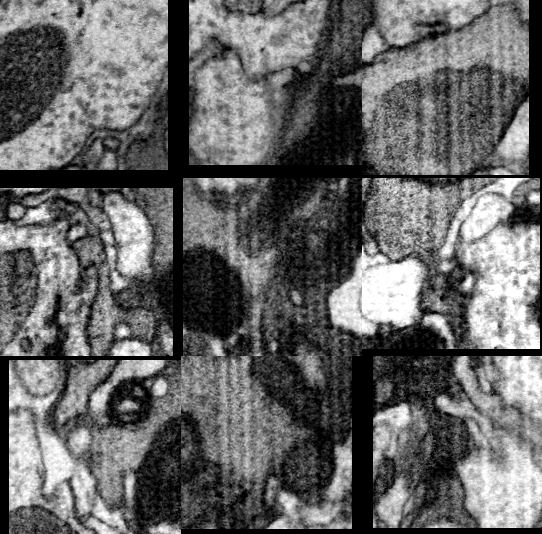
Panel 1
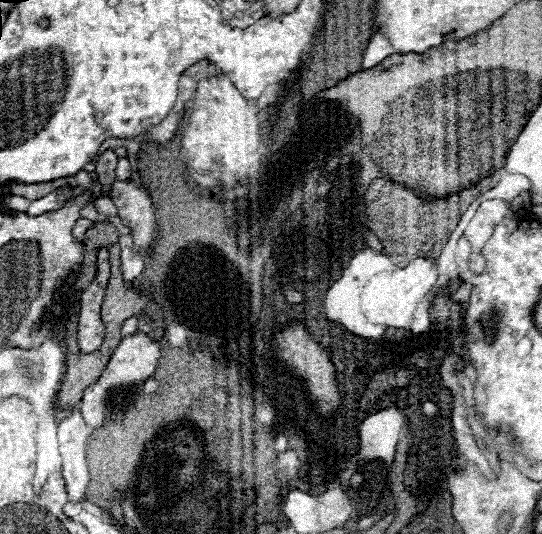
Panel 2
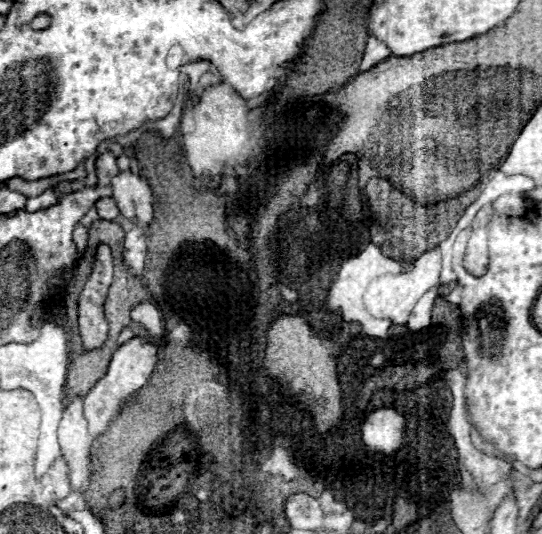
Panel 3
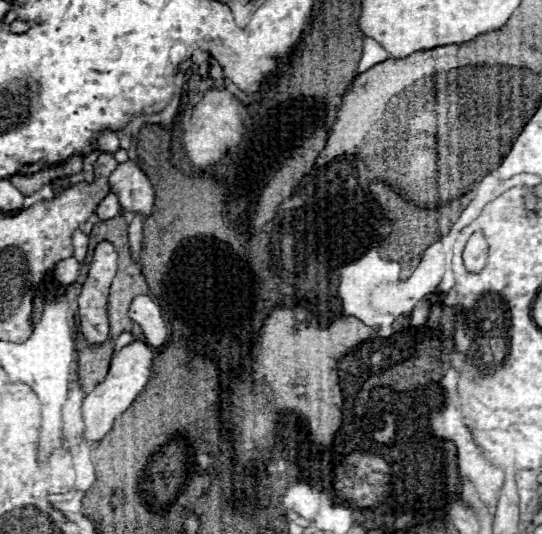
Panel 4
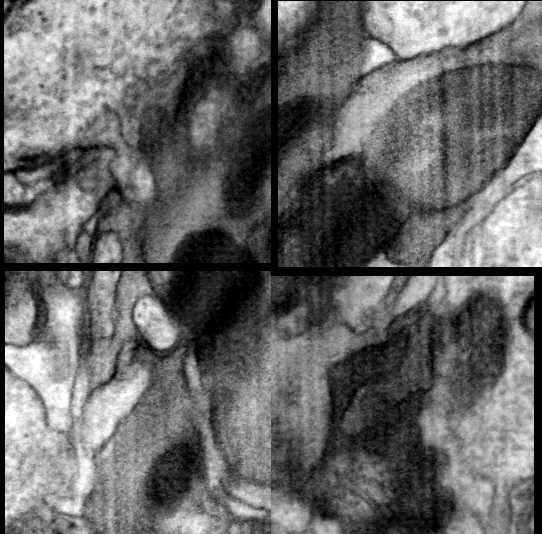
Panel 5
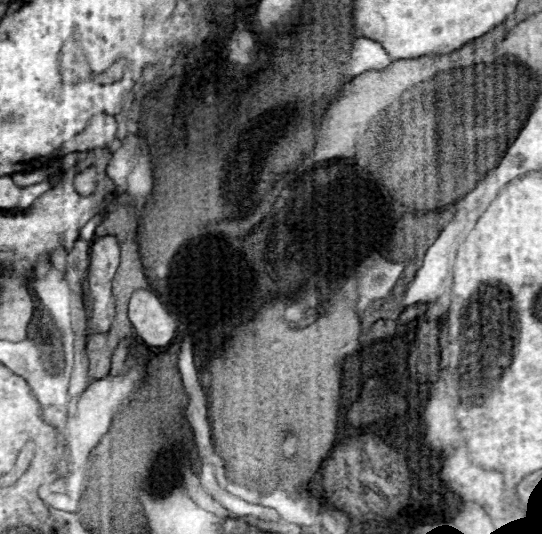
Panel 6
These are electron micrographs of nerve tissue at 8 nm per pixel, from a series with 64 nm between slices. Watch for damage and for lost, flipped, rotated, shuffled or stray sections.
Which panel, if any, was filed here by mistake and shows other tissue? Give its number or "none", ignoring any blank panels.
none

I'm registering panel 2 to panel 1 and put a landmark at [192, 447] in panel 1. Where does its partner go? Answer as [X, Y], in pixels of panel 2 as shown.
[202, 452]

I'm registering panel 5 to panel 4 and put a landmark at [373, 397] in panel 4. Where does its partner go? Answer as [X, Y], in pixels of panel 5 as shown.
[365, 406]

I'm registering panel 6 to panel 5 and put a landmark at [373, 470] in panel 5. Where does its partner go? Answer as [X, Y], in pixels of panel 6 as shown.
[381, 461]

